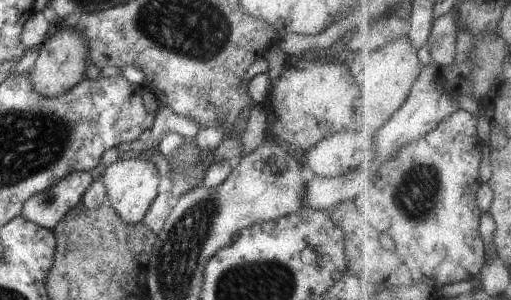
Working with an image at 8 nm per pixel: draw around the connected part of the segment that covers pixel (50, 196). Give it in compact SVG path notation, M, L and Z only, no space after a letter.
M73 171L47 190L30 196L23 203L20 216L52 231L68 210L82 202L83 193L92 182L89 171Z

